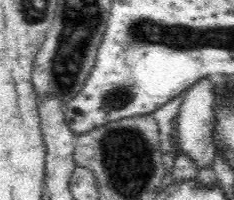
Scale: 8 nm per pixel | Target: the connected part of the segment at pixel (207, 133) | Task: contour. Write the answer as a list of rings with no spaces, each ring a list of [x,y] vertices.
[[[201,79],[192,87],[189,87],[187,94],[181,95],[183,104],[179,108],[179,142],[182,152],[195,162],[197,169],[212,168],[214,156],[218,145],[214,140],[216,126],[216,112],[214,111],[215,93],[214,84],[209,79]]]

